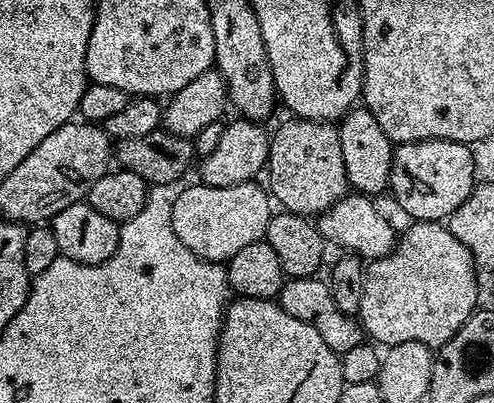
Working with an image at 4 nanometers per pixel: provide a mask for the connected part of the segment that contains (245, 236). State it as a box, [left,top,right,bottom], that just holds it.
[172,182,272,262]

